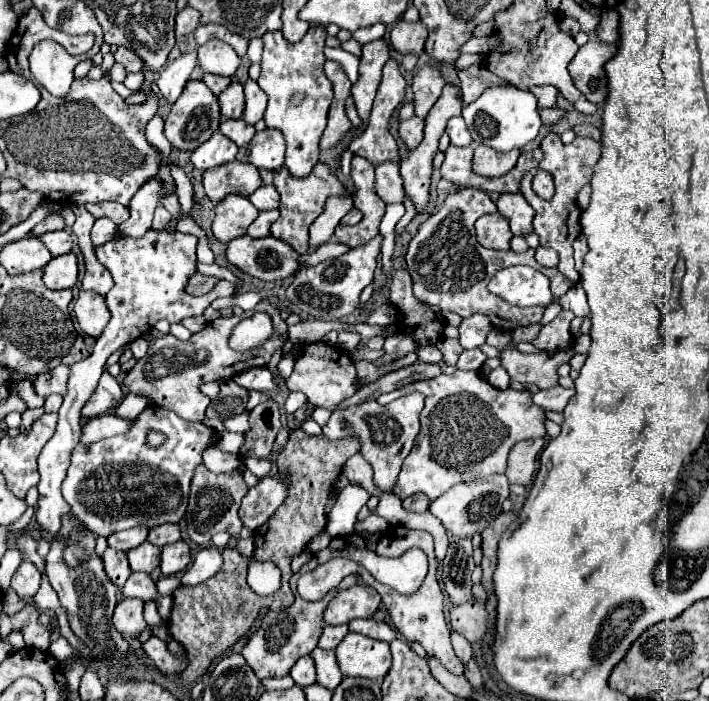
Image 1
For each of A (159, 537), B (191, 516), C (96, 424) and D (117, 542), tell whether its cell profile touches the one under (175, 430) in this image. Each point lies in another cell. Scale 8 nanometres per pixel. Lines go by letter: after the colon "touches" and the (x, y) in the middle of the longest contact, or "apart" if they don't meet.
A: touches (164, 523)
B: touches (189, 488)
C: touches (106, 438)
D: touches (129, 528)

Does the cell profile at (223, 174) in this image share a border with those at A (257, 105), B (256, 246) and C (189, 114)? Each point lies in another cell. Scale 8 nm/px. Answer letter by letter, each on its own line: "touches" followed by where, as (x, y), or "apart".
A: apart
B: apart
C: apart

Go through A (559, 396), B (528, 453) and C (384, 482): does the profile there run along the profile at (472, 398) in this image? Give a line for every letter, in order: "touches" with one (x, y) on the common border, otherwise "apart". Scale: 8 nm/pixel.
A: touches (537, 405)
B: touches (518, 442)
C: touches (418, 430)

